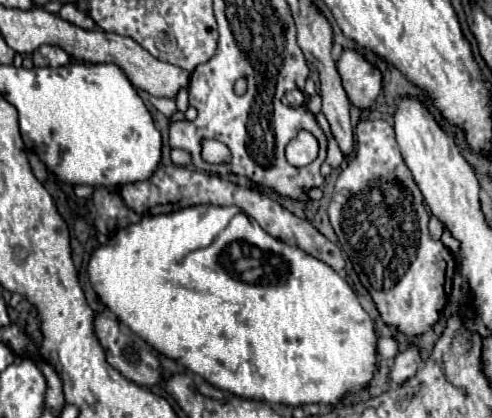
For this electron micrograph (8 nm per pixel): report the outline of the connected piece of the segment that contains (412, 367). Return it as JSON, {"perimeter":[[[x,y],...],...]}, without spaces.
{"perimeter":[[[408,347],[406,351],[396,355],[396,361],[394,361],[392,369],[390,369],[390,377],[392,377],[394,383],[402,385],[410,377],[416,375],[418,367],[420,367],[420,351],[416,347]]]}

